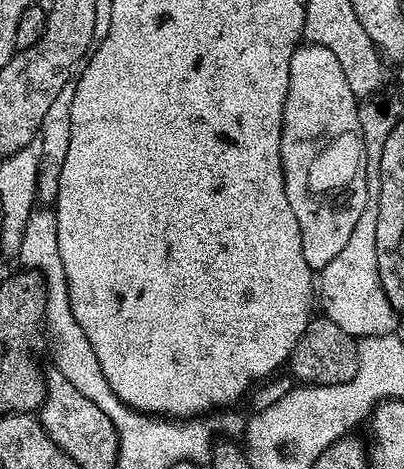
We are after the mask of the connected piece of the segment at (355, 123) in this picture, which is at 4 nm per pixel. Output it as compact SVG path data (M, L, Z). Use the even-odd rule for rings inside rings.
M301 44L290 60L282 168L286 196L302 236L302 256L306 256L312 271L319 272L342 252L368 203L368 157L362 140L360 106L338 56L330 48Z

